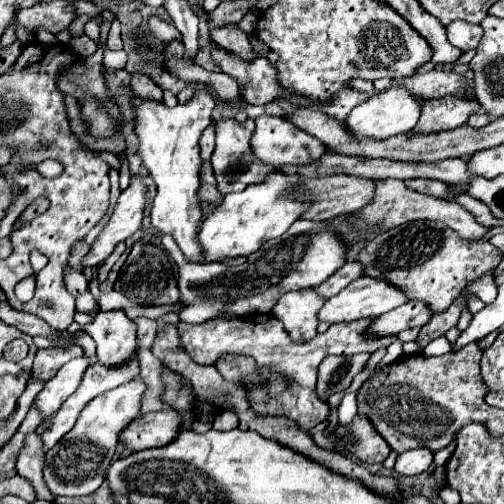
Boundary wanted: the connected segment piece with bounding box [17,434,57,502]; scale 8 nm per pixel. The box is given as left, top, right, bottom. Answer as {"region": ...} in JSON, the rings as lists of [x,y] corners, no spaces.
{"region":[[[31,434],[25,440],[25,448],[17,458],[17,472],[19,476],[27,478],[35,488],[35,498],[39,500],[55,500],[57,496],[47,490],[47,484],[43,482],[43,466],[45,466],[45,450],[43,442],[37,434]]]}

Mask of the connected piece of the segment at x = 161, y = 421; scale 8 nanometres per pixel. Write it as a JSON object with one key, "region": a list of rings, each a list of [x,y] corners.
{"region":[[[171,410],[149,412],[135,418],[123,430],[123,434],[119,434],[119,442],[131,452],[139,452],[145,448],[165,446],[177,436],[179,430],[181,430],[181,420],[175,412]]]}

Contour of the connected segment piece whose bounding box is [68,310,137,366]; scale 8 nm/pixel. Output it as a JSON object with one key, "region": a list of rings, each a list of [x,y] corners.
{"region":[[[123,310],[99,312],[99,316],[87,324],[80,326],[73,322],[68,332],[84,331],[97,344],[97,358],[105,366],[115,366],[129,360],[137,350],[137,328],[131,318]]]}

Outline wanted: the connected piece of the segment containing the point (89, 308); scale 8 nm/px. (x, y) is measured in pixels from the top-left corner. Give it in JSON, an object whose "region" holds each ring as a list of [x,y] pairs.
{"region":[[[85,290],[81,296],[77,296],[77,312],[95,312],[97,304],[89,290]]]}

